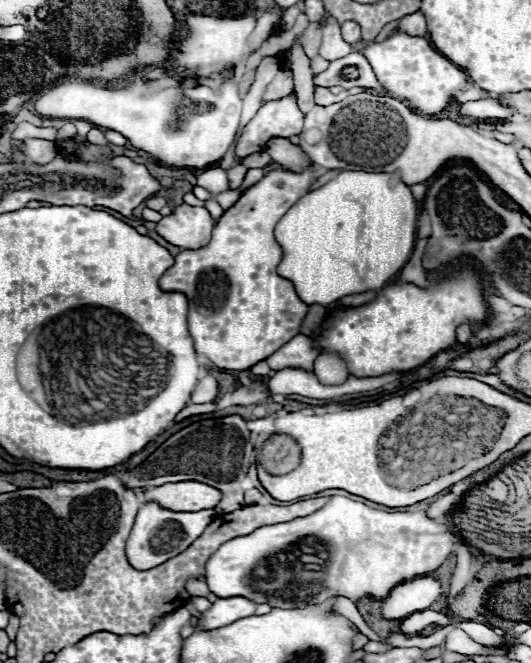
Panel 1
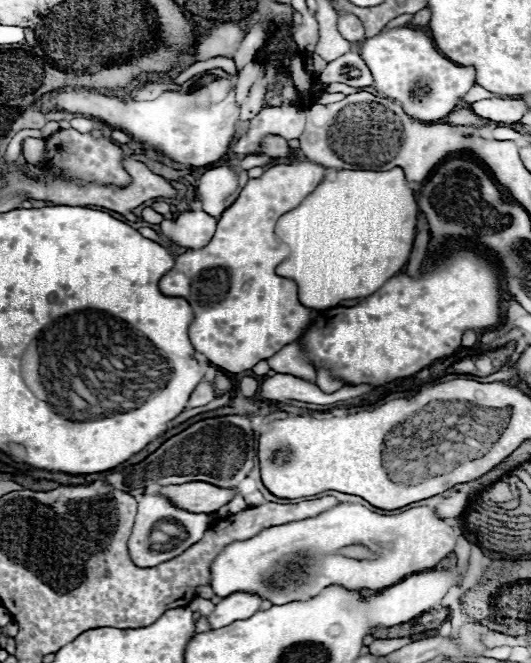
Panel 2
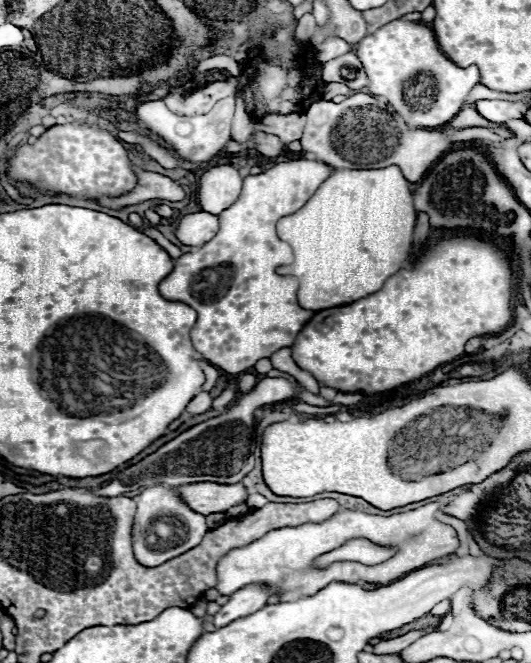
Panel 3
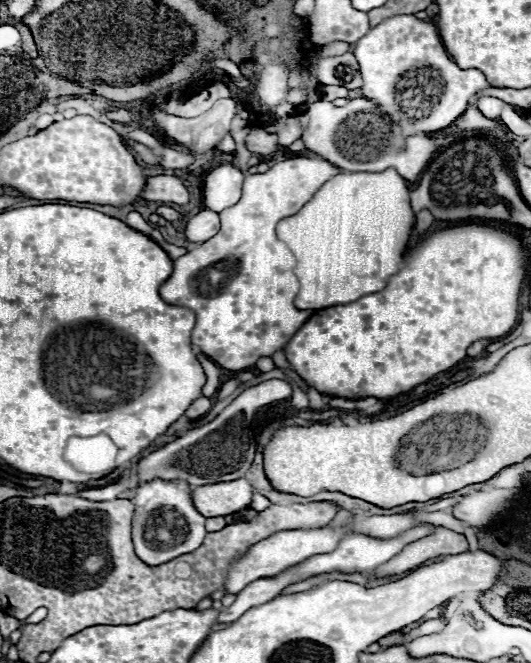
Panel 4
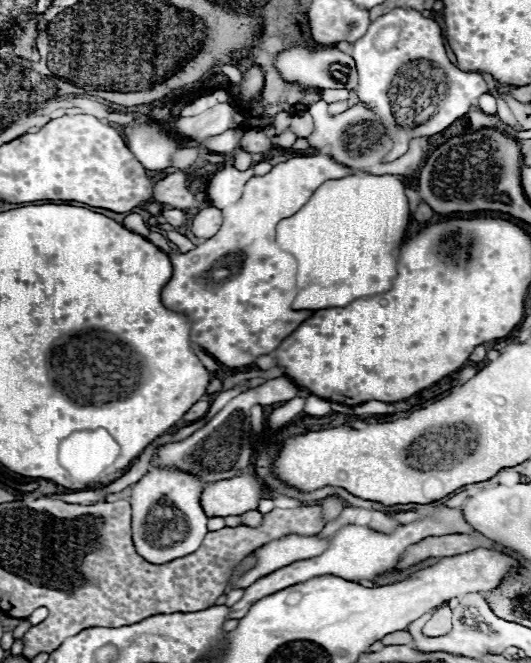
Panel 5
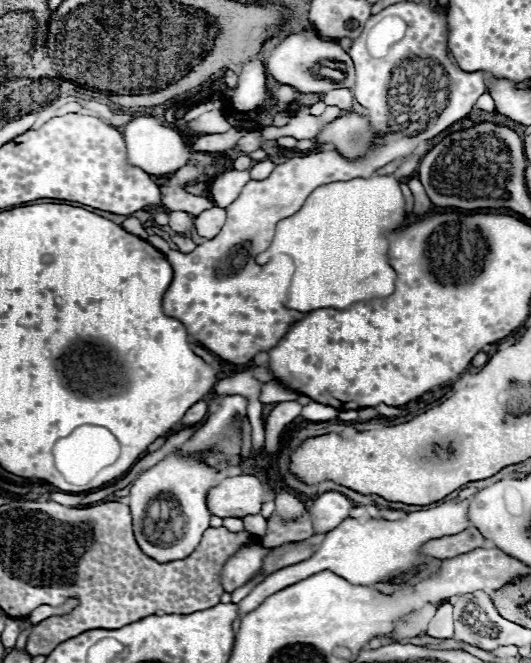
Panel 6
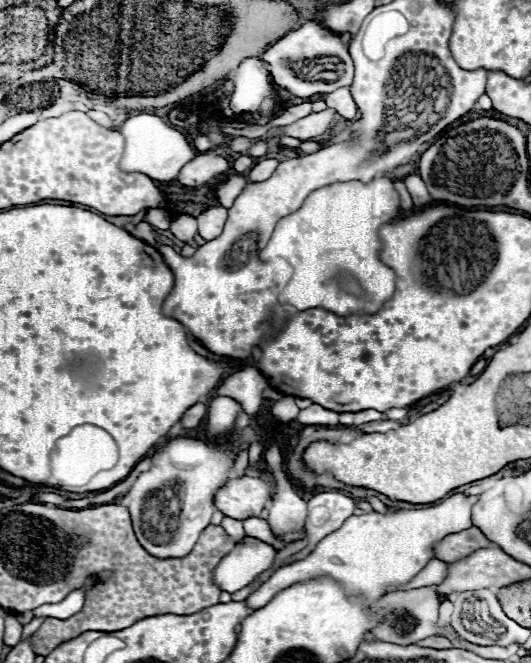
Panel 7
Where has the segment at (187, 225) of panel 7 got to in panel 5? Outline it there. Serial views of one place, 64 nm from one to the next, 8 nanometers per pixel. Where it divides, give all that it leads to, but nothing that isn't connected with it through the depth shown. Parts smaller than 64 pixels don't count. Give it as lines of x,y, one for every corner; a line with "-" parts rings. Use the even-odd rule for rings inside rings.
164,208
160,214
162,214
162,216
166,218
166,222
172,224
174,228
186,224
186,214
184,214
182,210
176,210
176,208

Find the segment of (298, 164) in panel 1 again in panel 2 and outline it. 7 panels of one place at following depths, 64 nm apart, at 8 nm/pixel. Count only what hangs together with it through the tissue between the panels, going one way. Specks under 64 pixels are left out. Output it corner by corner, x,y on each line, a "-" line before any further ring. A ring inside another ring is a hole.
266,136
262,140
262,152
268,154
270,158
294,158
296,156
296,152
280,136

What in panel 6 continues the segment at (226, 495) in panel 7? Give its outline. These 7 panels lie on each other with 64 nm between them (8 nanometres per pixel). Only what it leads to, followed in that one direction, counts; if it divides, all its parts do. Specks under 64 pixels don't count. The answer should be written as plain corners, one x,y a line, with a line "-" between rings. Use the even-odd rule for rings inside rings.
232,476
218,482
218,486
208,490
206,504
208,510
220,518
244,518
248,514
258,514
264,502
266,488
256,476

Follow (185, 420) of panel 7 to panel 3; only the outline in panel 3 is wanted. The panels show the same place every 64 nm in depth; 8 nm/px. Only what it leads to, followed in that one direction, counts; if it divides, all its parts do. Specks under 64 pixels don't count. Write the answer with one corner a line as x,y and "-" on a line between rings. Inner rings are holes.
200,390
200,392
190,400
190,404
186,406
186,412
190,412
190,414
202,414
202,412
206,412
206,410
210,408
210,404
212,404
210,392

